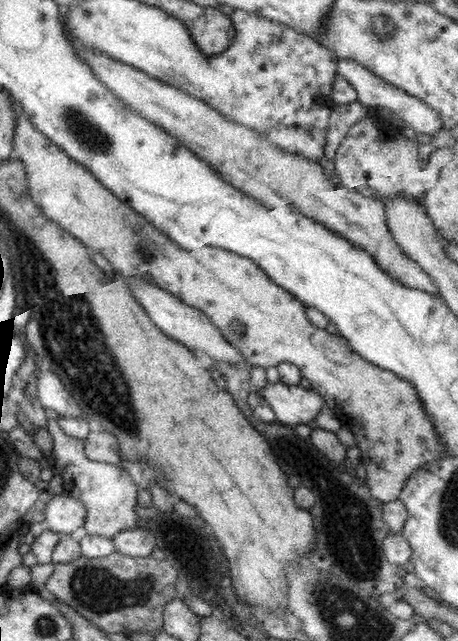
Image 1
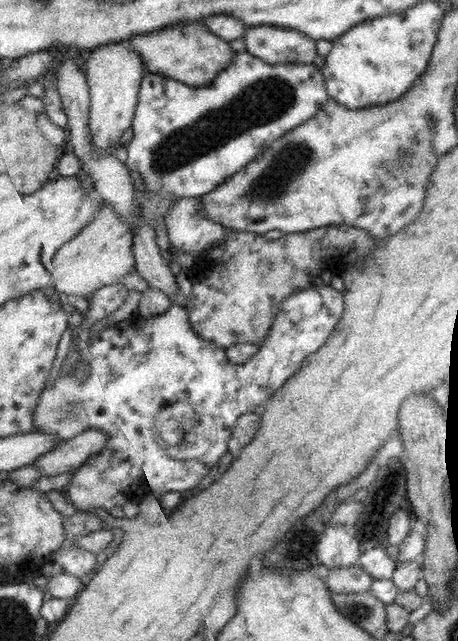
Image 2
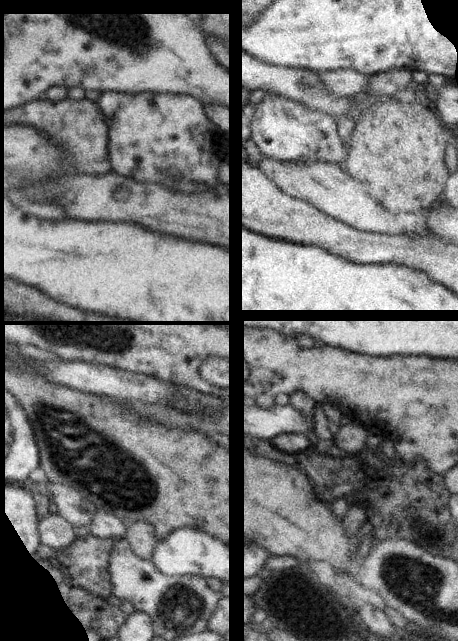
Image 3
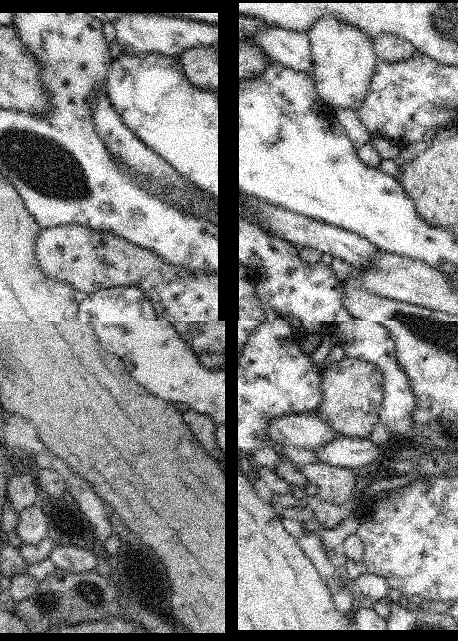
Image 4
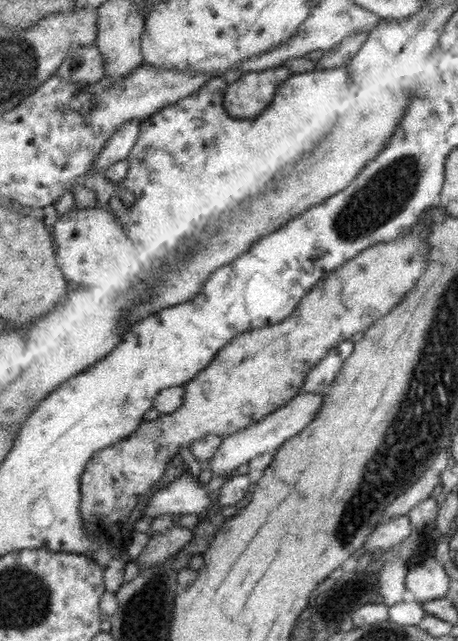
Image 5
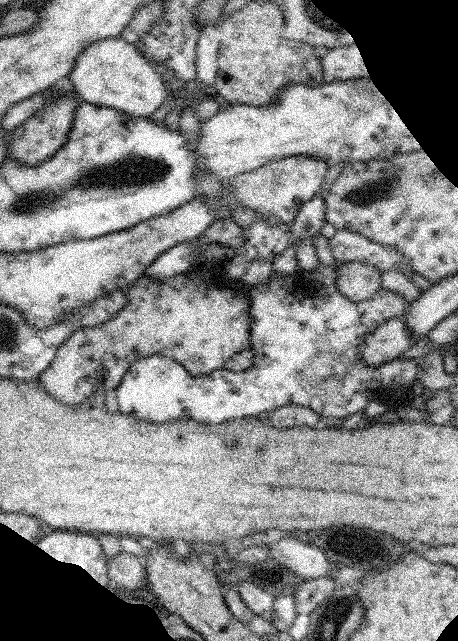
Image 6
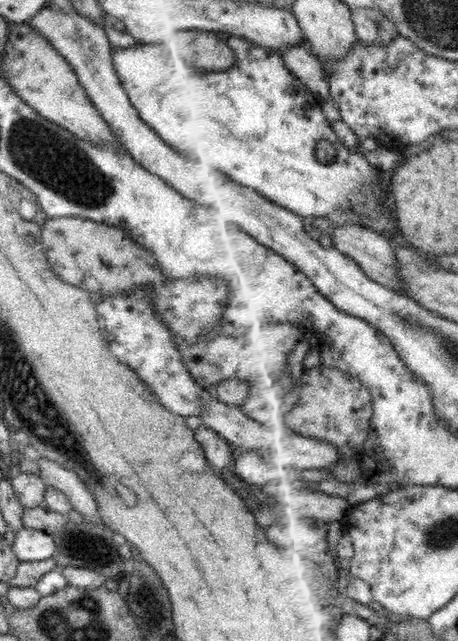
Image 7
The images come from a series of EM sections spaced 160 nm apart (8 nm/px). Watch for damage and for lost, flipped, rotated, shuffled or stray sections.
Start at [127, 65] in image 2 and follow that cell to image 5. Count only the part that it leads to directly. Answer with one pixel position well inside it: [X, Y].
[121, 26]

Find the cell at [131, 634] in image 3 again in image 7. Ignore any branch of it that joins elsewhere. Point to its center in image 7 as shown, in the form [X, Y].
[31, 546]

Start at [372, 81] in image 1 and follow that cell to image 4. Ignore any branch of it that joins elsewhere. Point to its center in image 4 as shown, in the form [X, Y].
[291, 49]

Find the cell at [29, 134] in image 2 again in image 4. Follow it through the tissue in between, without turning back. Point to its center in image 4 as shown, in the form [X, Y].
[453, 184]

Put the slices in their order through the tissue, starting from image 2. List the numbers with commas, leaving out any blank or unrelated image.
2, 6, 4, 7, 5, 1, 3

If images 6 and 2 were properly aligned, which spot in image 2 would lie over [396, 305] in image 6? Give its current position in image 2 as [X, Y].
[78, 417]

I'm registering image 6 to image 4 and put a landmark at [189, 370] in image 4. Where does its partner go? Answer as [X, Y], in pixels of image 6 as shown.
[249, 385]

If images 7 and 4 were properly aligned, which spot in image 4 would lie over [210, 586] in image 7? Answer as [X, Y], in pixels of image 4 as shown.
[203, 571]

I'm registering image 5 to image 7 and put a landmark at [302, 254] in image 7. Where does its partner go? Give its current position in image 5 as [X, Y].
[138, 310]

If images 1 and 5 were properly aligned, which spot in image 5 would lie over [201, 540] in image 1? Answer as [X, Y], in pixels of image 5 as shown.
[298, 622]

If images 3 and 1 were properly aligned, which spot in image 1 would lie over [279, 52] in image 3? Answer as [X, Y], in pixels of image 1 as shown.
[392, 67]

